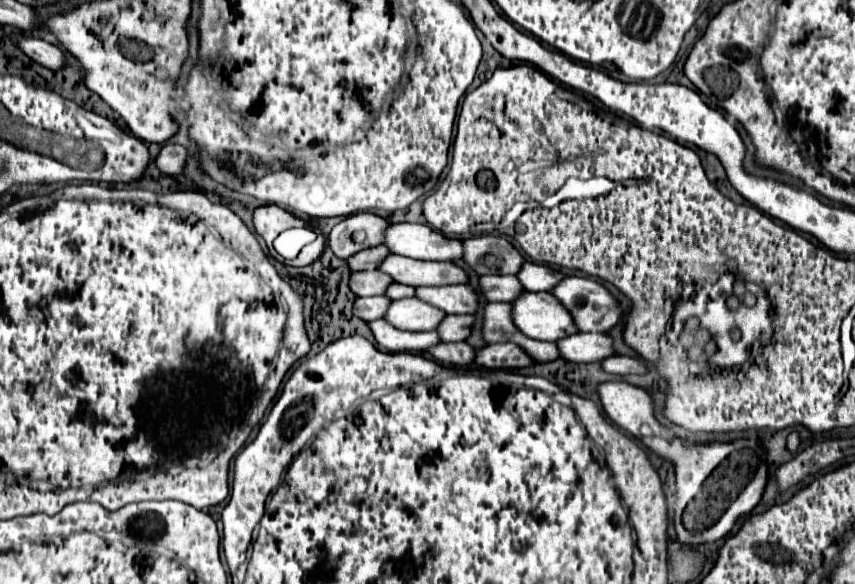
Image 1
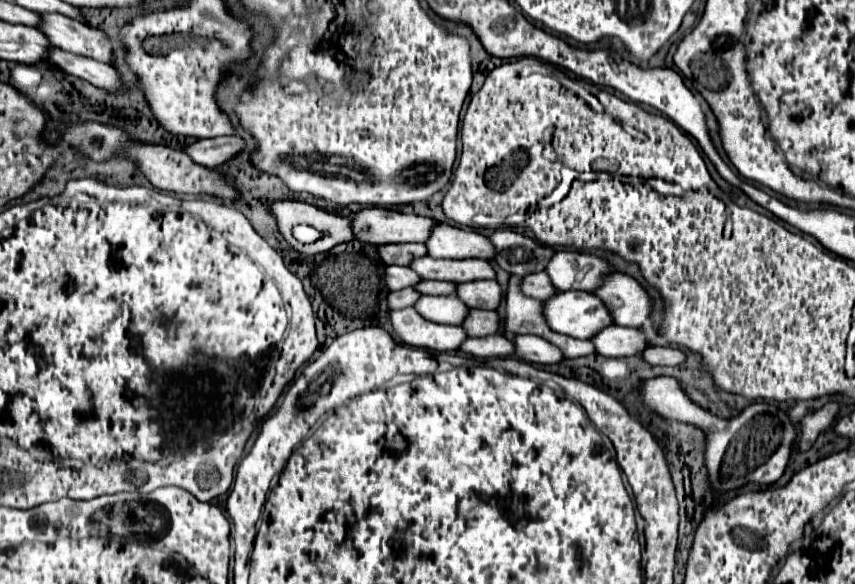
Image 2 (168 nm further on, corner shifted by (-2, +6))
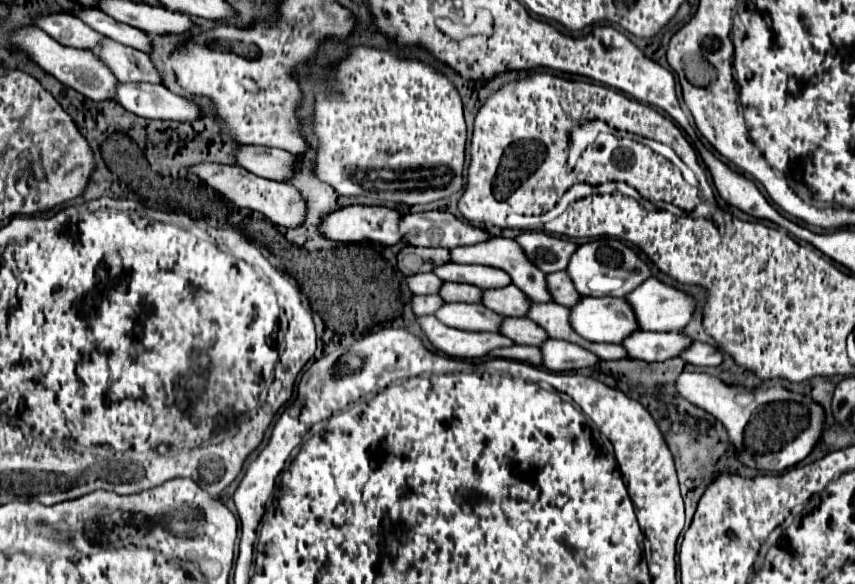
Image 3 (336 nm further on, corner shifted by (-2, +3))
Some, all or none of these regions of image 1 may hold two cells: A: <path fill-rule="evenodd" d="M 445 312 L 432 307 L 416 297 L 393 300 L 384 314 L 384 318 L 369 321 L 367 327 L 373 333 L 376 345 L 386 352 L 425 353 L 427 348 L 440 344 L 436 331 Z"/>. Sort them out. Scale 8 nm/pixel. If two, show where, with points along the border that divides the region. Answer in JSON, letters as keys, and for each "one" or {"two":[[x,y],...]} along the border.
{"A":{"two":[[383,318],[398,329],[435,331]]}}

